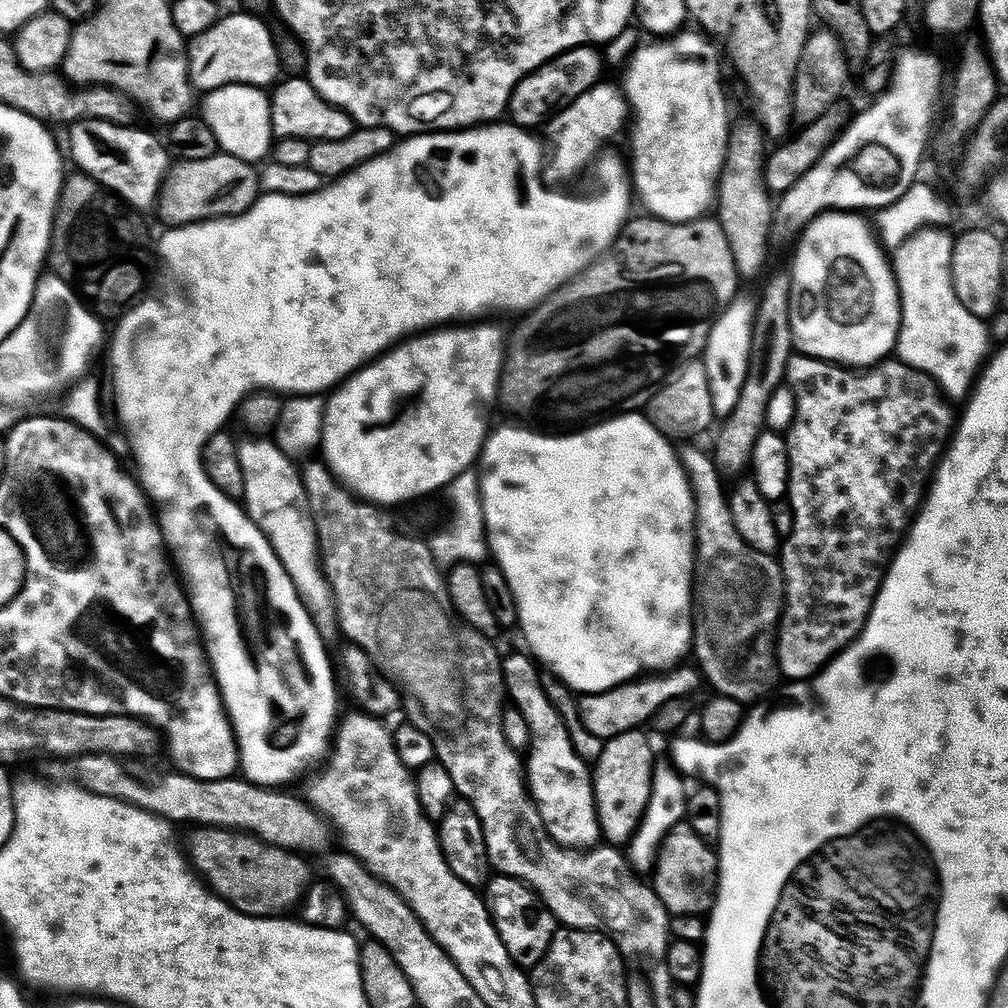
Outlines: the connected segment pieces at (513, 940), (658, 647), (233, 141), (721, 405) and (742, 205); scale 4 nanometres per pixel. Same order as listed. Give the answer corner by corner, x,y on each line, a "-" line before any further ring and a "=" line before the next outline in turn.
496,874
486,885
486,903
512,961
525,970
540,964
554,942
558,921
554,913
544,905
539,892
533,892
525,881
=
625,414
571,434
552,435
556,436
543,436
528,428
500,428
497,432
495,429
484,444
478,461
480,497
484,507
484,527
488,529
490,556
495,567
506,574
510,590
514,590
514,602
520,615
518,628
524,631
527,651
576,694
610,692
618,685
645,674
659,674
677,667
683,661
680,659
694,648
692,573
696,571
696,512
683,465
677,451
672,450
673,441
662,435
644,414
=
231,84
207,93
203,100
202,118
215,135
217,147
225,155
250,165
259,164
267,155
271,155
274,146
271,99
263,89
=
743,298
732,301
716,320
708,345
704,347
702,362
706,366
706,374
710,378
710,394
714,398
714,410
717,414
727,414
738,406
738,394
742,394
742,386
746,386
746,374
750,362
750,346
752,345
752,324
756,320
757,305
=
751,123
735,125
732,141
728,144
728,161
724,165
724,175
720,177
718,189
718,219
722,230
726,230
730,254
734,254
736,275
741,281
765,275
768,243
772,240
772,224
774,228
774,202
764,186
766,140
759,123

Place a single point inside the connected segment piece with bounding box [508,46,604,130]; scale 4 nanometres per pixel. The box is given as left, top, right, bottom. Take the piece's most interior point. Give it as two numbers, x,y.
553,88

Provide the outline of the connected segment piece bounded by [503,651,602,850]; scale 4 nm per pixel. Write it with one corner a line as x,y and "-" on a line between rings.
521,652
503,657
504,682
511,703
525,716
532,735
530,753
526,758
526,779
532,797
552,837
564,848
595,848
601,843
602,833
596,809
593,769
589,761
584,760
578,754
578,750
574,750
564,719
542,690
537,661
531,655

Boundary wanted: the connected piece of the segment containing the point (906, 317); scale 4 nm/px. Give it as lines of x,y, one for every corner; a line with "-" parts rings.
938,228
925,229
895,251
893,273
900,294
901,326
896,356
901,363
935,380
947,399
965,399
989,357
989,327
958,301
953,286
953,237

